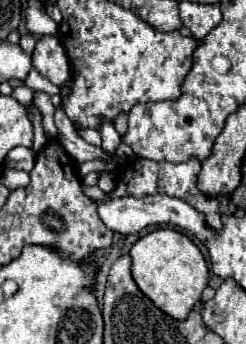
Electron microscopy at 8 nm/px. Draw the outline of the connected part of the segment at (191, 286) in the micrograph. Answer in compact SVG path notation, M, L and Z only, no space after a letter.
M159 228L133 244L131 258L131 270L139 290L171 318L185 320L193 306L201 300L209 280L209 268L199 248L185 234L171 228Z

